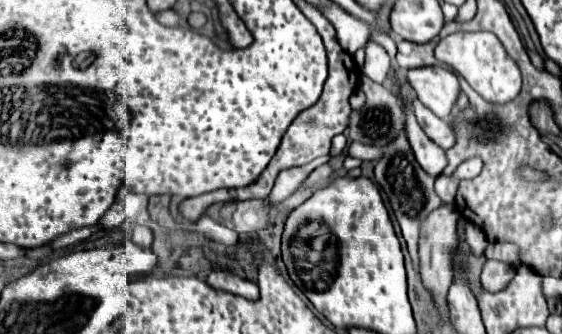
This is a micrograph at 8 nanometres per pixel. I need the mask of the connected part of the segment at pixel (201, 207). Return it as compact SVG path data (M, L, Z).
M218 189L218 191L210 191L206 195L200 195L200 197L194 197L194 199L184 199L180 203L180 211L186 219L190 221L198 221L202 217L202 213L212 205L212 203L218 203L218 201L228 201L230 195L226 189Z

